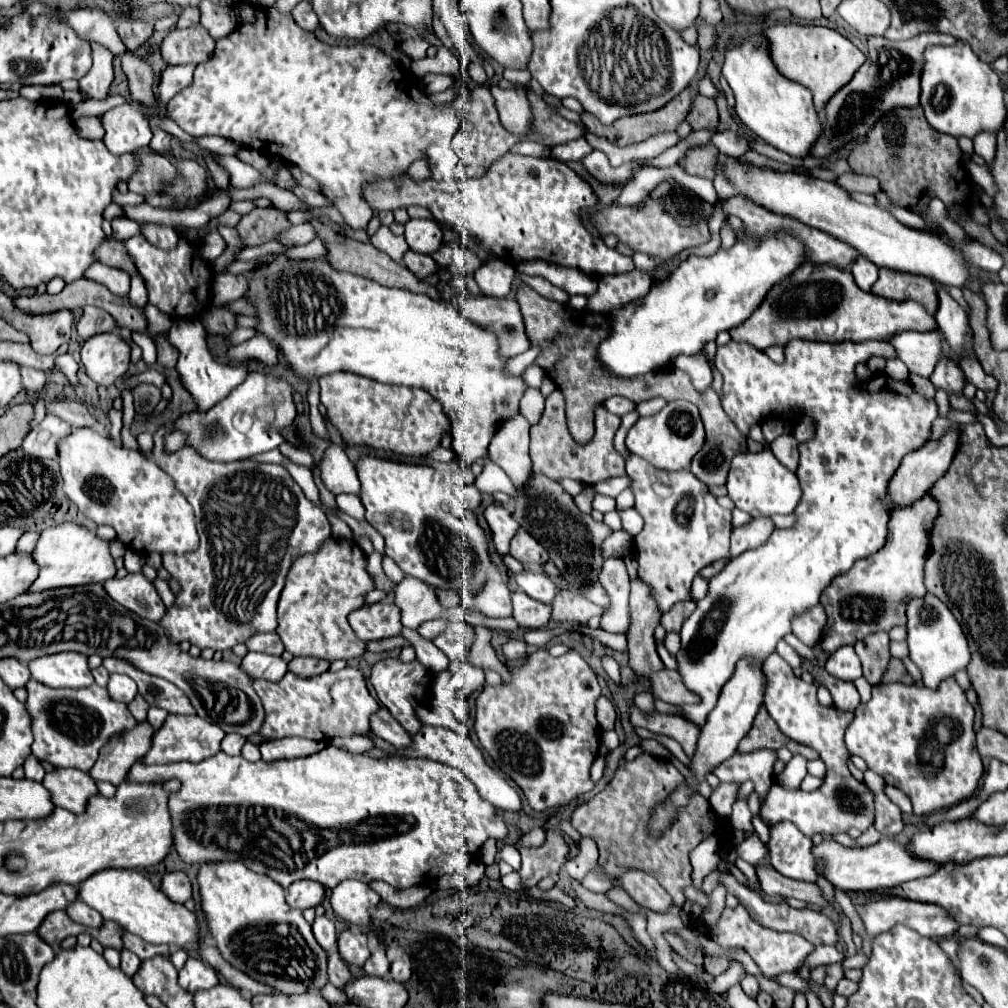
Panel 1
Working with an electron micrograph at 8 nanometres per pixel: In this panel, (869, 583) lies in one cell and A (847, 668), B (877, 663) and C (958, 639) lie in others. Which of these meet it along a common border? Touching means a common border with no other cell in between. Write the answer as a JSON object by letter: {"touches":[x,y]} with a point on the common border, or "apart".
{"A":{"touches":[840,646]},"B":{"touches":[870,634]},"C":{"touches":[909,601]}}

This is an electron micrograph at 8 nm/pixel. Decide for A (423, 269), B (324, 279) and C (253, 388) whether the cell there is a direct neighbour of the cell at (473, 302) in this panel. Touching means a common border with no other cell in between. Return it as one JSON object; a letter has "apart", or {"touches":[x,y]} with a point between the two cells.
{"A":"apart","B":{"touches":[484,327]},"C":"apart"}

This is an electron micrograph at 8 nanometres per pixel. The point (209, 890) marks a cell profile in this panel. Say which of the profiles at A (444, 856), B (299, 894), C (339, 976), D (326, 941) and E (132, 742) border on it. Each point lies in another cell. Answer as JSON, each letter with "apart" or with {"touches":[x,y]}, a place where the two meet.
{"A":{"touches":[247,868]},"B":{"touches":[289,904]},"C":{"touches":[326,967]},"D":{"touches":[316,940]},"E":"apart"}

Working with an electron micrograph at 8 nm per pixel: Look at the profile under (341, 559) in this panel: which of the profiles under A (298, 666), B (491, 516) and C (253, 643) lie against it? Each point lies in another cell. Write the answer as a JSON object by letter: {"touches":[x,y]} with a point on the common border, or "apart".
{"A":{"touches":[313,656]},"B":"apart","C":{"touches":[280,639]}}

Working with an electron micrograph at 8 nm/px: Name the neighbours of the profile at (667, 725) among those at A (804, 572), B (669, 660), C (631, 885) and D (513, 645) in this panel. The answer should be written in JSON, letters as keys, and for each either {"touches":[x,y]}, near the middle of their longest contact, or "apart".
{"A":{"touches":[692,721]},"B":"apart","C":"apart","D":"apart"}

